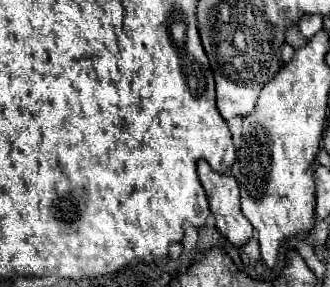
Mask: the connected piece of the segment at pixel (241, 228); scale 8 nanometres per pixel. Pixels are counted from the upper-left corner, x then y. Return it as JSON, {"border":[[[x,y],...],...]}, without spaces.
{"border":[[[205,159],[197,163],[197,175],[207,193],[211,213],[217,219],[217,229],[237,247],[249,241],[253,237],[253,225],[241,213],[237,179],[231,173],[213,171]]]}

